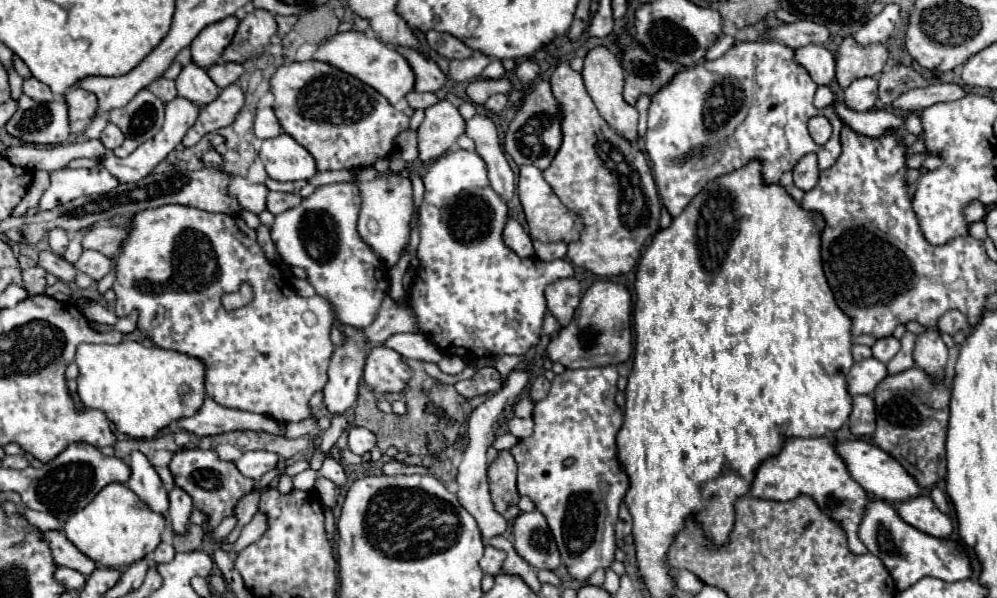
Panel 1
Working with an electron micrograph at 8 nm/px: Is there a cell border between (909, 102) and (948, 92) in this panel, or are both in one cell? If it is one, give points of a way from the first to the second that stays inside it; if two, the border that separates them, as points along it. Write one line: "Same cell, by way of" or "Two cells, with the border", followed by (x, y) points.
Same cell, by way of (927, 98)

